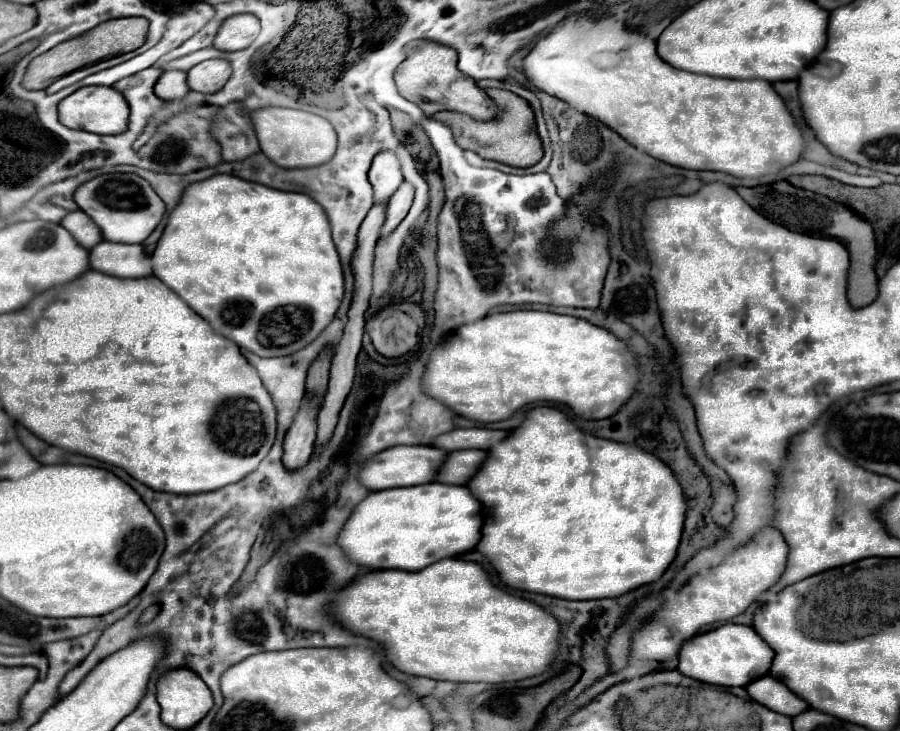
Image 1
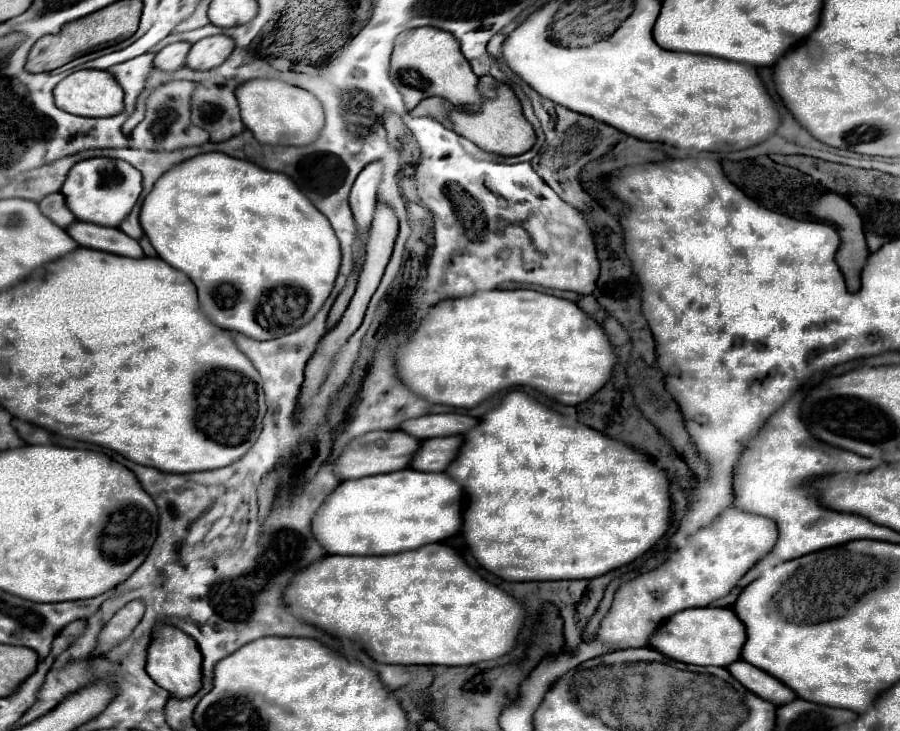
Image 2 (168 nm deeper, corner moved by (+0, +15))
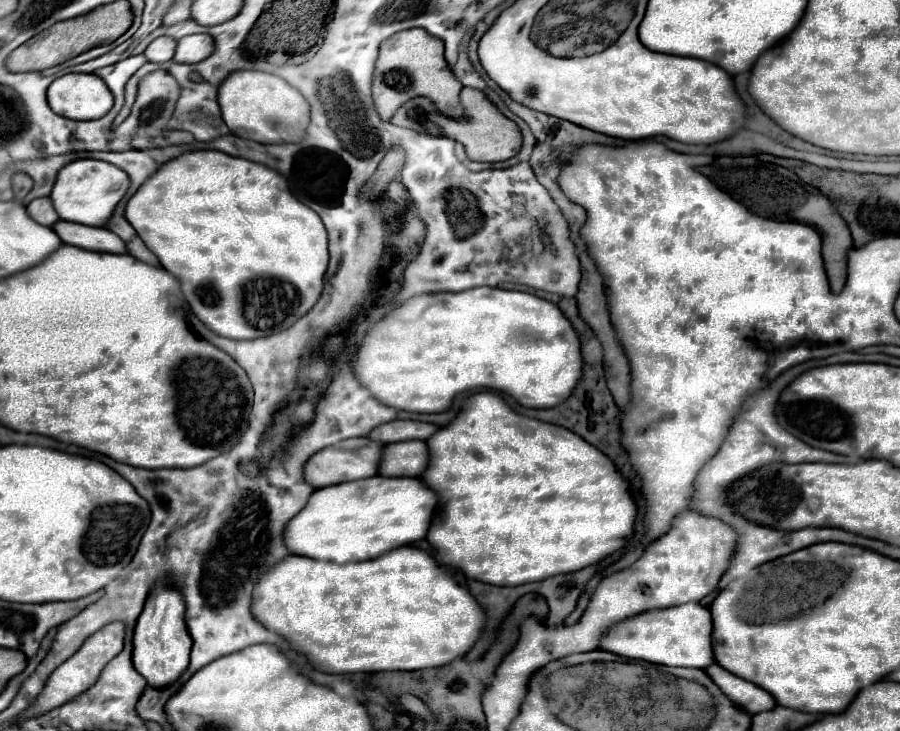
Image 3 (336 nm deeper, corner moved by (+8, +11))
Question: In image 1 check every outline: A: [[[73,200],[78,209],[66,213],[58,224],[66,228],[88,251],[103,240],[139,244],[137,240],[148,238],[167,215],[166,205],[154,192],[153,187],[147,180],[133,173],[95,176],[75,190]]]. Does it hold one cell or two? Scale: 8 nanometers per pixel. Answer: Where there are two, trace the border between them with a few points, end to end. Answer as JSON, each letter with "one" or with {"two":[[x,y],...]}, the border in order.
{"A":{"two":[[77,209],[81,210],[99,228],[100,236],[103,239]]}}

